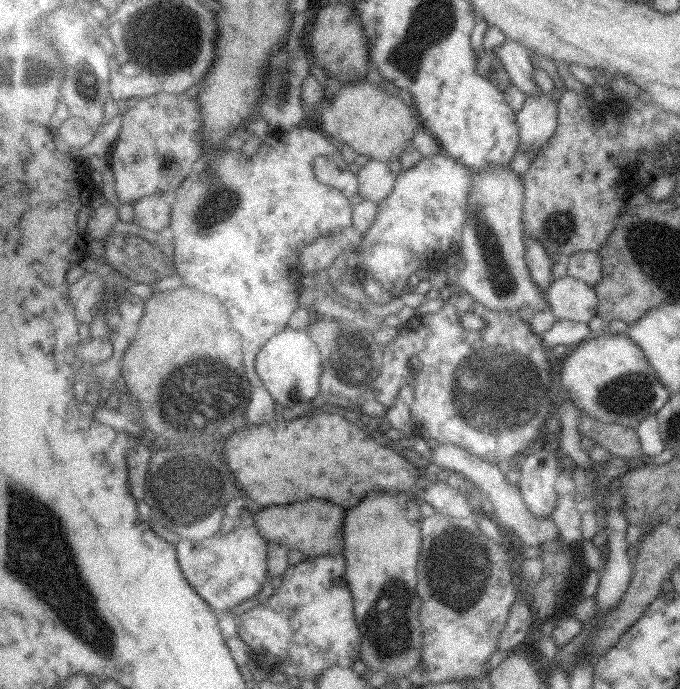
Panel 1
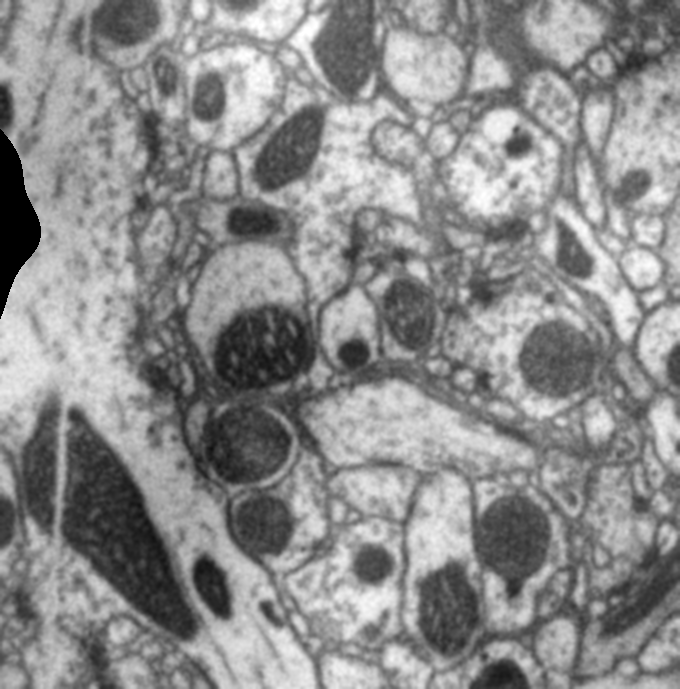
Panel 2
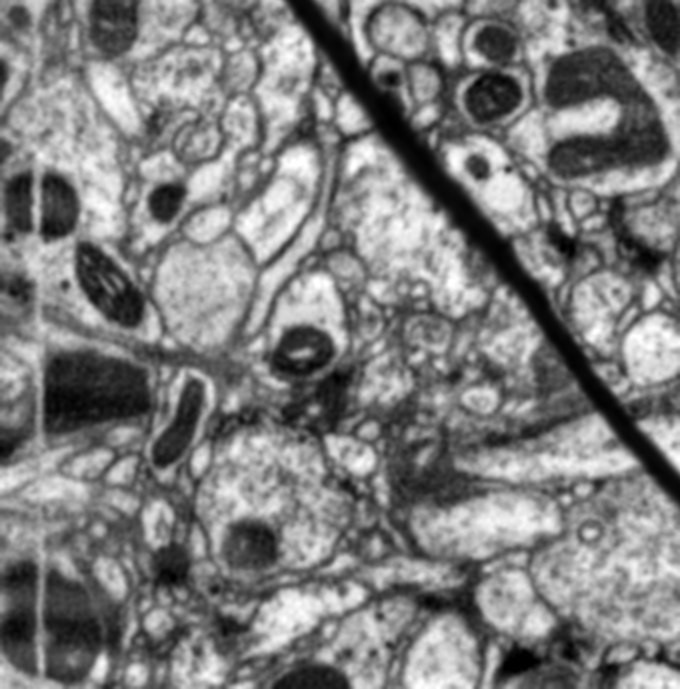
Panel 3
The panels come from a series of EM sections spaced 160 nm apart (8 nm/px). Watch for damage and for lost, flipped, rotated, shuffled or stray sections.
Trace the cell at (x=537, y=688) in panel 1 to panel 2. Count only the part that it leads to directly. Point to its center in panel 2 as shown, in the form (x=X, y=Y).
(x=558, y=643)

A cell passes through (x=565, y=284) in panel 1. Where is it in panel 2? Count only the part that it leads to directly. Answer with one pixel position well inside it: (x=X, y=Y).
(x=644, y=267)

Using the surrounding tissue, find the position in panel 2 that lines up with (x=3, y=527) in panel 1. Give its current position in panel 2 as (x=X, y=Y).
(x=62, y=480)

